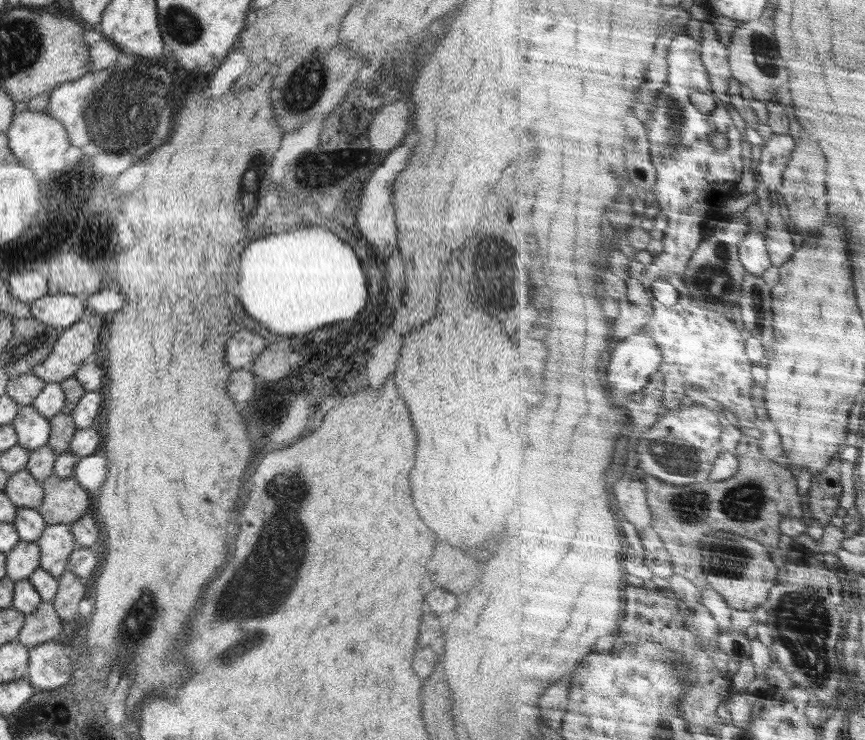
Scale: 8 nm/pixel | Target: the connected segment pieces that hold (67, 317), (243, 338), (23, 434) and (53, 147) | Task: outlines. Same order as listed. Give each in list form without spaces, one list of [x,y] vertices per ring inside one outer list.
[[[64,292],[46,295],[31,303],[32,316],[48,326],[63,330],[80,320],[86,301]]]
[[[248,330],[236,332],[225,346],[226,362],[234,370],[245,369],[250,371],[254,360],[264,350],[264,346],[266,346],[266,340],[262,336],[252,334]]]
[[[32,405],[19,407],[11,425],[15,428],[18,445],[24,448],[33,451],[48,442],[49,419],[42,416]]]
[[[28,109],[13,116],[12,122],[5,132],[12,154],[19,159],[22,166],[35,172],[57,172],[66,166],[66,150],[70,141],[66,129],[47,111],[29,111]]]

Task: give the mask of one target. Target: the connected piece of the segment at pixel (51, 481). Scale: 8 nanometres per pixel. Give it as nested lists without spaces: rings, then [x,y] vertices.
[[[54,474],[41,483],[44,493],[37,511],[46,525],[68,525],[87,514],[88,494],[72,477],[58,478]]]

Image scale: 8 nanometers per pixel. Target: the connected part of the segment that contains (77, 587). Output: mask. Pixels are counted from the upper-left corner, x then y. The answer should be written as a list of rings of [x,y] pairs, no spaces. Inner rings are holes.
[[[65,571],[59,578],[59,586],[52,603],[62,620],[72,620],[78,615],[78,602],[86,594],[85,582],[73,572]]]

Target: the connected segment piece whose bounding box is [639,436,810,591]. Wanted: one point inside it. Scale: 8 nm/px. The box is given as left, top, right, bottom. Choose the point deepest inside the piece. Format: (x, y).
(753, 503)

